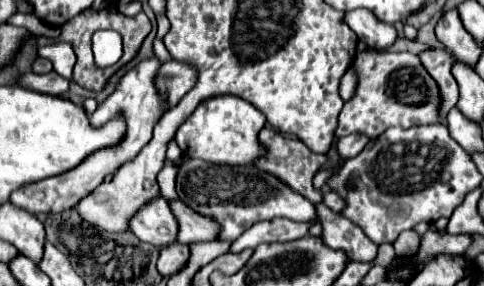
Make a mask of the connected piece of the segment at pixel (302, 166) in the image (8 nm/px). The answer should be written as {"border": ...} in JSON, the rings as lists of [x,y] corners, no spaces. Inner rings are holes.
{"border":[[[265,126],[261,132],[259,132],[259,140],[267,146],[267,154],[263,158],[257,160],[257,166],[271,172],[271,174],[277,174],[285,184],[289,184],[293,190],[297,190],[299,194],[303,194],[305,198],[309,198],[313,204],[321,202],[321,192],[319,190],[313,190],[313,176],[315,172],[319,170],[321,164],[325,164],[325,156],[323,154],[315,154],[311,152],[301,140],[297,138],[285,138],[283,134],[279,134],[277,130],[273,130],[271,126]]]}

